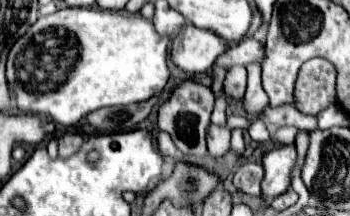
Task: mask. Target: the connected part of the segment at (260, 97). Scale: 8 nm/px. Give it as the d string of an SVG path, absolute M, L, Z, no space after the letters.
M249 64L247 72L249 72L249 86L247 86L247 92L245 92L245 98L243 98L245 100L245 110L251 116L261 116L263 108L269 104L267 94L261 86L261 66L259 64Z

